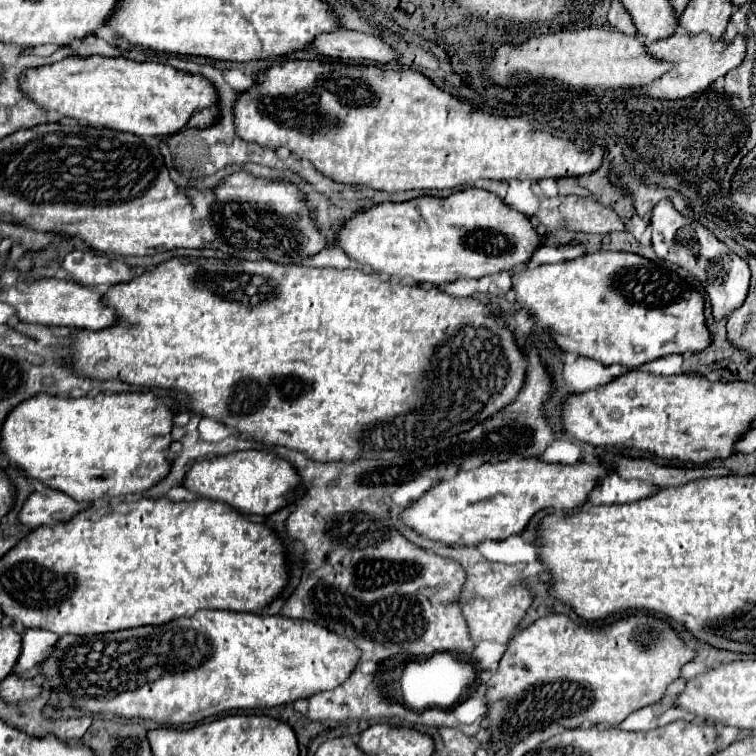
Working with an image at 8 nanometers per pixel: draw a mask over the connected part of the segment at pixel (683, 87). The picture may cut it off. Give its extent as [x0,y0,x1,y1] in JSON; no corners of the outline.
[632,33,746,99]

